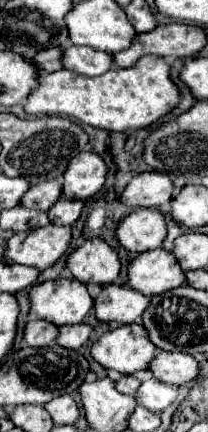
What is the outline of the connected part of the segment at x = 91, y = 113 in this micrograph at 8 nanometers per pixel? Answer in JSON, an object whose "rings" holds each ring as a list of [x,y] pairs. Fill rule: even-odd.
{"rings":[[[145,55],[129,69],[111,69],[99,77],[85,77],[73,71],[41,73],[37,91],[27,97],[25,111],[29,115],[63,115],[75,117],[85,125],[107,131],[139,131],[151,129],[181,101],[181,89],[171,81],[171,67],[163,57]]]}

